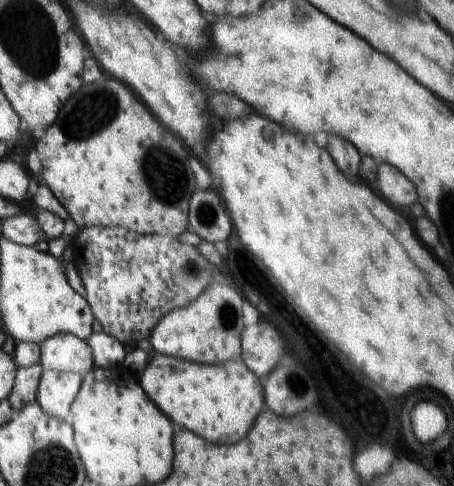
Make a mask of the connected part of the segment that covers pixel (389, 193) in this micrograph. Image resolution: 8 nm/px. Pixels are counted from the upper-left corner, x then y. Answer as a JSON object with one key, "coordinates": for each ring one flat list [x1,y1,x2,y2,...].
{"coordinates":[[388,163,380,164,378,180,380,180,380,192,390,204,410,206,412,202,416,202,416,192,412,182,394,166]]}

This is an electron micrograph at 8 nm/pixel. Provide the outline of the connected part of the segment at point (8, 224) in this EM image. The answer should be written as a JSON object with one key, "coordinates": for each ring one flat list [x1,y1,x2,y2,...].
{"coordinates":[[22,212,12,216,12,218,3,220,2,226,3,236,13,243,34,246,42,238,47,241,38,220,34,220,34,217,26,216]]}

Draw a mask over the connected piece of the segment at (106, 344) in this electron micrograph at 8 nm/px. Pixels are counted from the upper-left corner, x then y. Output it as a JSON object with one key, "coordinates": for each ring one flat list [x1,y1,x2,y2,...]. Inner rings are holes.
{"coordinates":[[102,331,92,334,87,341,93,352,95,367,112,368,123,364,128,347,118,342,116,338,112,338]]}

